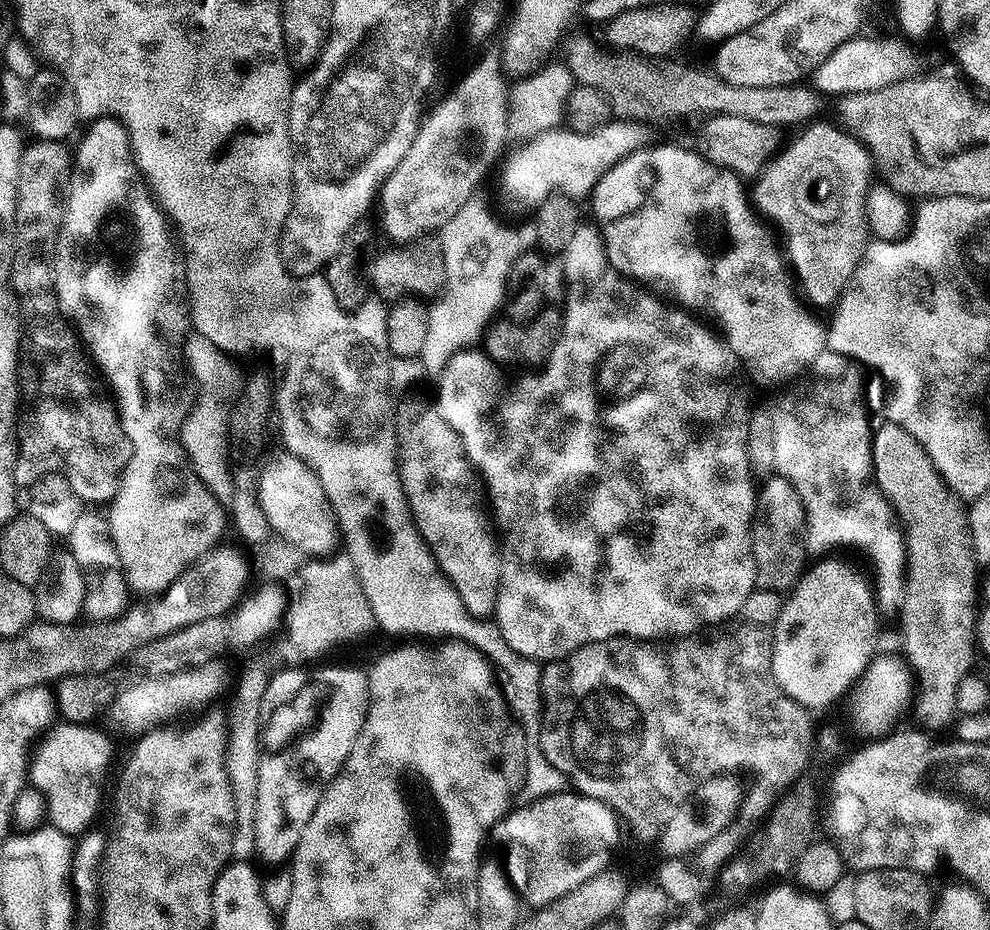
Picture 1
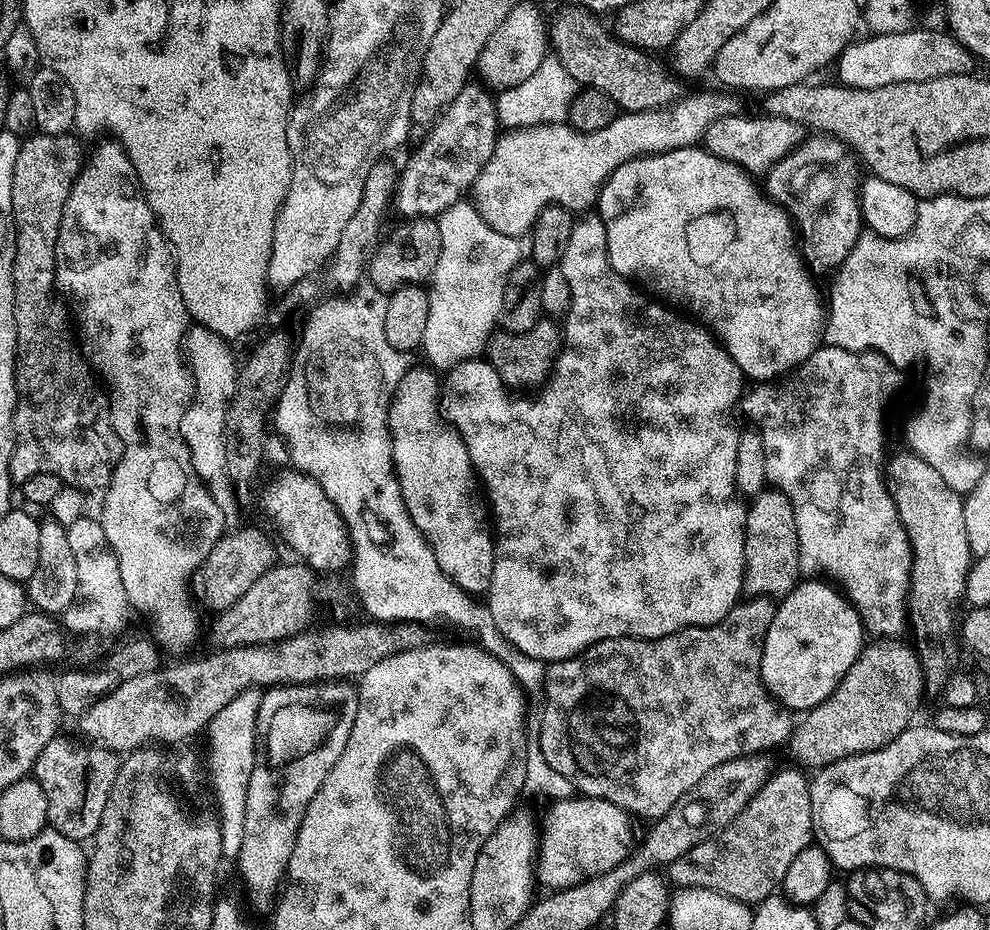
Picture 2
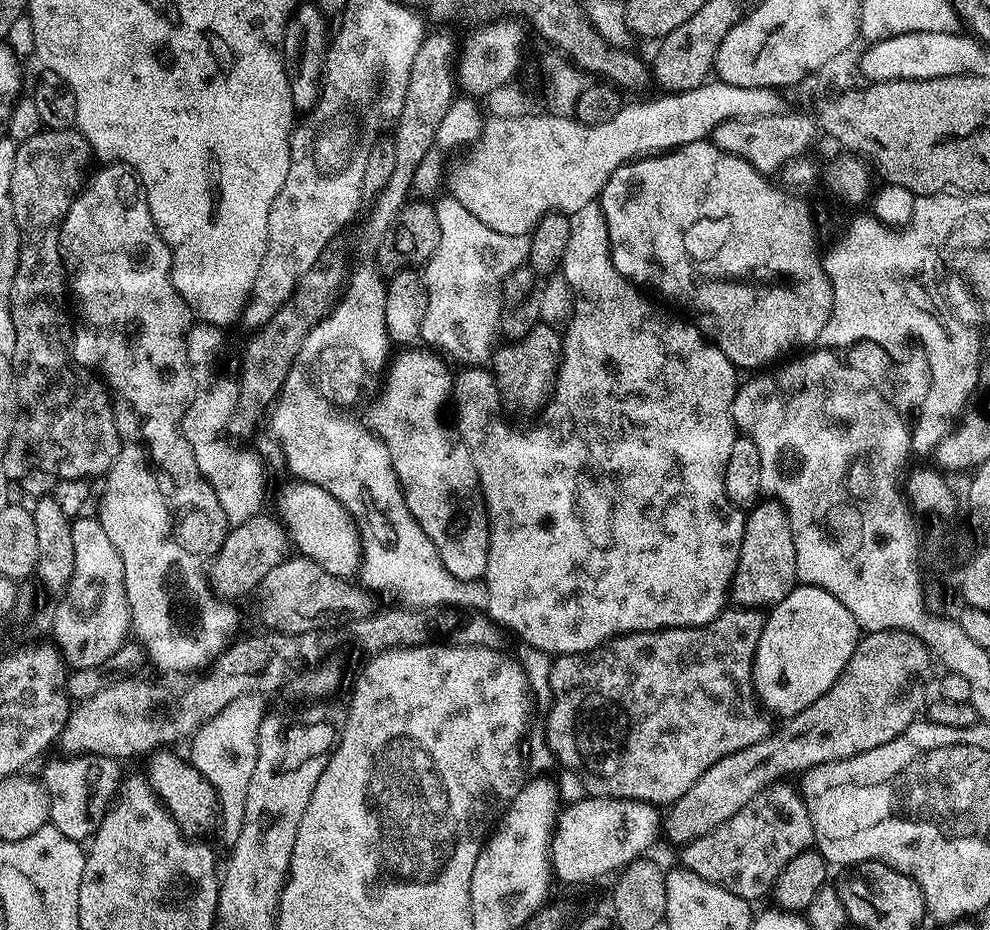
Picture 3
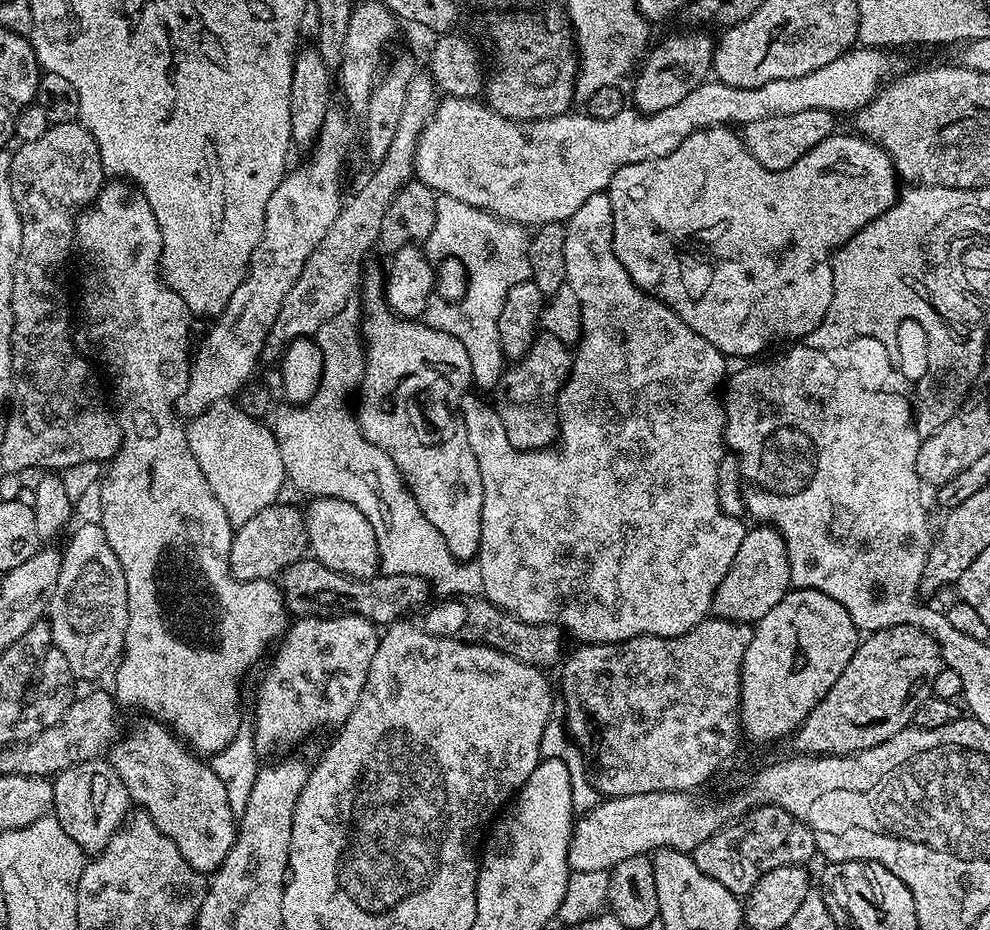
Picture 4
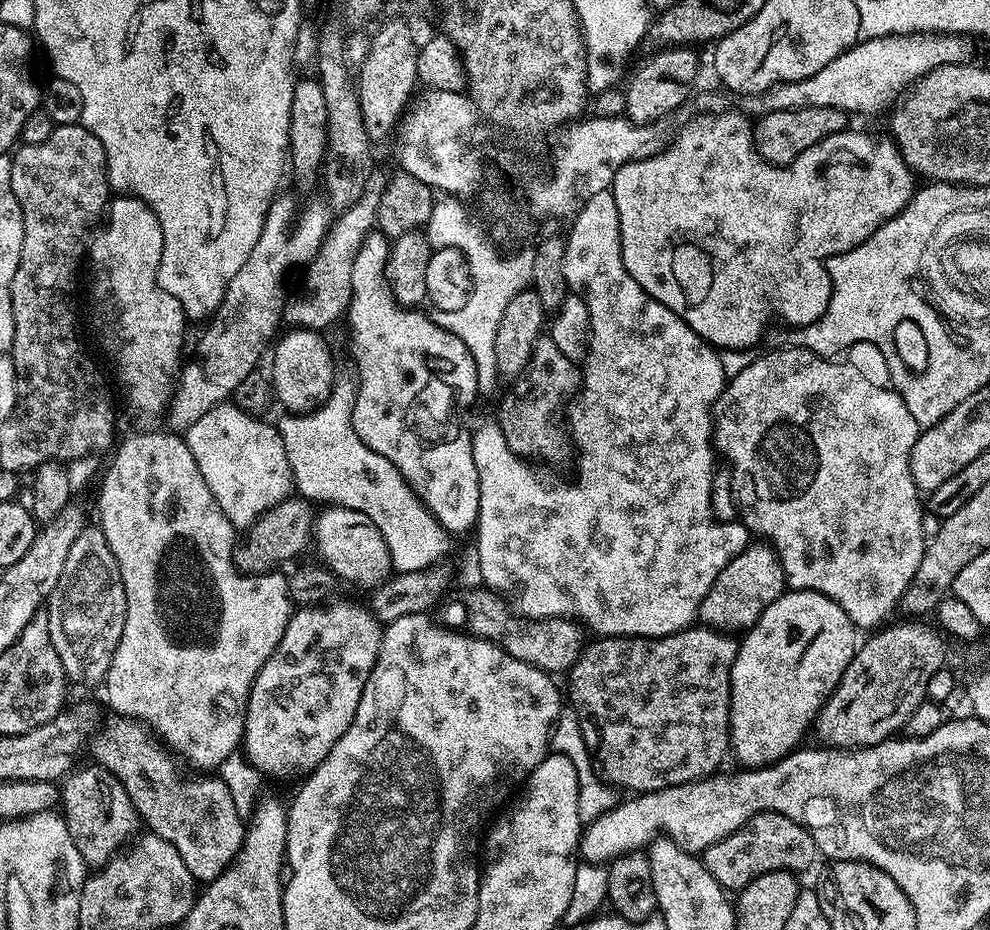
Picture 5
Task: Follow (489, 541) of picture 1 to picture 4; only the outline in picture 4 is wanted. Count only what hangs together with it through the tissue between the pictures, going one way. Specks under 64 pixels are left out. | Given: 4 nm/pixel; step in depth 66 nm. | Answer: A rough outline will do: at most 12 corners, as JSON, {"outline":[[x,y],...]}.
{"outline":[[362,272],[360,434],[457,562],[480,551],[482,474],[448,400],[458,338],[391,312]]}

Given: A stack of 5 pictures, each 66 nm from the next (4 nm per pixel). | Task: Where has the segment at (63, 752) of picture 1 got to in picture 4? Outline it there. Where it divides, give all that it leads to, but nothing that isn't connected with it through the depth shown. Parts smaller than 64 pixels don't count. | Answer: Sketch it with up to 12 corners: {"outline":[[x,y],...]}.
{"outline":[[107,759],[56,773],[56,821],[85,854],[130,815]]}

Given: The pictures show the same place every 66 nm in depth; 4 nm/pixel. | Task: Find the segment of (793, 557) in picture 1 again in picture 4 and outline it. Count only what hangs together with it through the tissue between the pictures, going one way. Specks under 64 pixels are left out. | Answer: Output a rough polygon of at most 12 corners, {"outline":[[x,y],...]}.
{"outline":[[752,526],[710,597],[755,625],[792,588],[784,539]]}

